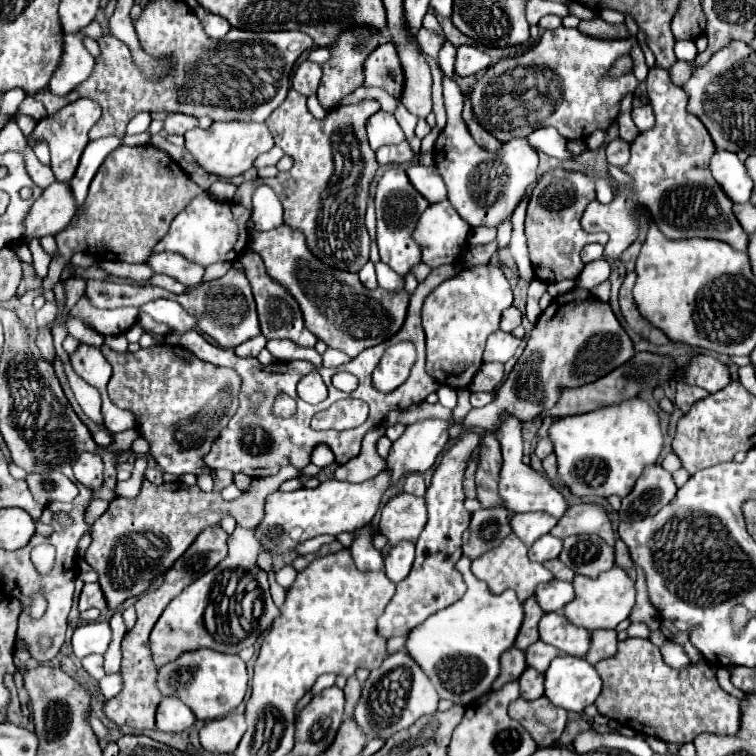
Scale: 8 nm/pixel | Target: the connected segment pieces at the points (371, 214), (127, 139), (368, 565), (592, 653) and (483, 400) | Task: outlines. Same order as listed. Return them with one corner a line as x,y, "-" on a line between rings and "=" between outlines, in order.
369,195
365,214
365,224
371,241
376,241
376,216
374,198
=
148,131
137,135
125,135
123,137
123,145
127,146
141,146
148,144
151,135
=
370,526
358,530
354,544
350,546
350,554
360,572
380,572
384,570
382,554
372,546
372,530
=
594,630
592,632
592,646
586,654
586,660
590,664
600,662
602,658
610,658
616,652
616,630
=
472,392
470,394
470,404
474,408
482,408
486,404
490,404
494,400
494,394
486,394
486,392

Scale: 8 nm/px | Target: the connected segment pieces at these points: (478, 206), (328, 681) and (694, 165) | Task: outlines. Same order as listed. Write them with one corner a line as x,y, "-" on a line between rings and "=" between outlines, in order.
442,72
442,86
448,124
436,140
434,162
446,182
448,200
470,226
498,226
514,212
516,204
526,194
526,188
538,178
538,152
526,138
512,138
502,146
502,150
494,154
494,160
500,166
490,166
490,152
478,148
460,116
464,106
464,92
454,78
446,76
446,72
=
322,674
318,680
316,680
316,684
312,686
312,694
316,696
316,694
320,694
324,688
328,688
328,686
334,686
334,680
336,680
336,674
=
650,68
646,82
656,126
640,132
630,146
632,156
628,164
622,166
622,172
628,174
632,182
626,186
618,184
610,204
590,204
582,216
582,228
586,232
606,232
610,240
604,246
604,256
618,260
622,252
638,240
638,216
634,210
644,208
650,216
670,214
670,224
660,226
668,238
716,238
746,252
748,234
732,212
734,202
710,174
710,158
716,152
712,136
700,118
686,110
686,92
670,82
668,70

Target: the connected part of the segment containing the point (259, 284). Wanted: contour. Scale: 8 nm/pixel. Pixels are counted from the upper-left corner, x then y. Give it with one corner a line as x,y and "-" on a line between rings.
244,250
238,260
244,264
246,278
250,280
250,286
254,292
262,334
270,340
272,338
288,338
288,340
296,342
298,346
310,346
312,348
318,338
310,330
306,330
304,320
302,320
302,312
298,310
298,304
294,302
294,298
290,298
290,294
286,294
286,290
282,290
282,286
274,286
274,282
270,282
266,268
262,266
262,258
258,258
258,254
252,250

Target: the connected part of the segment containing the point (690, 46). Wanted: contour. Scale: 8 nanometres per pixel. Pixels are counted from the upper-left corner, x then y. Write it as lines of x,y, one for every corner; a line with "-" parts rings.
680,40
676,42
676,48
674,48
674,54
678,60
684,60
684,62
692,62
696,58
696,46
692,40

